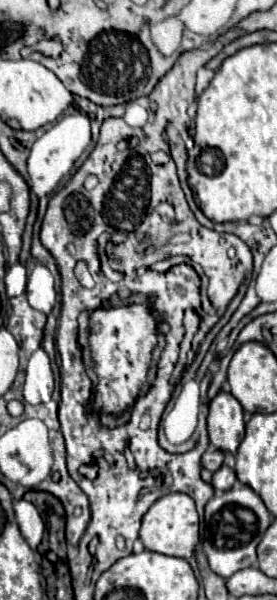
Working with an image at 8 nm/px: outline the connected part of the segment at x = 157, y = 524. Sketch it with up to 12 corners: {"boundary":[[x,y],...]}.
{"boundary":[[183,492],[161,496],[143,516],[147,550],[189,560],[199,516]]}

